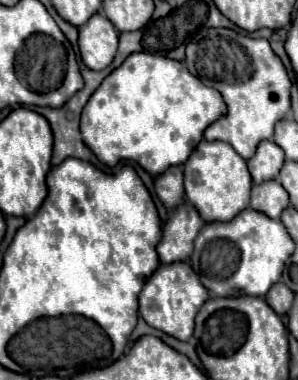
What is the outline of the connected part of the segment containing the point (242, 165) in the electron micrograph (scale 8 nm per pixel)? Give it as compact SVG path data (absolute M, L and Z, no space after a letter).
M202 139L184 163L184 191L186 199L200 211L204 221L212 219L232 219L250 205L252 177L248 175L246 161L234 151L232 145L224 141Z

